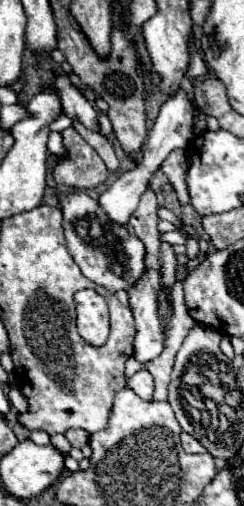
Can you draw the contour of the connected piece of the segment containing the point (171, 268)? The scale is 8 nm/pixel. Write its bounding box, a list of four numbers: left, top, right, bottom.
[161,242,175,292]

